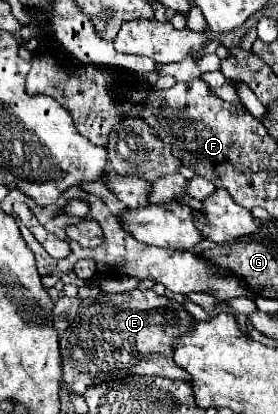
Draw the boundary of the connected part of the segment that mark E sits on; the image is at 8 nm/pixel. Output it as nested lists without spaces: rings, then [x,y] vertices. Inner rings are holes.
[[[154,290],[100,294],[98,298],[82,300],[72,326],[60,336],[62,380],[78,394],[90,384],[102,384],[128,374],[182,378],[190,382],[190,376],[174,364],[170,350],[174,336],[190,330],[190,320],[192,316],[180,302],[158,296]]]

